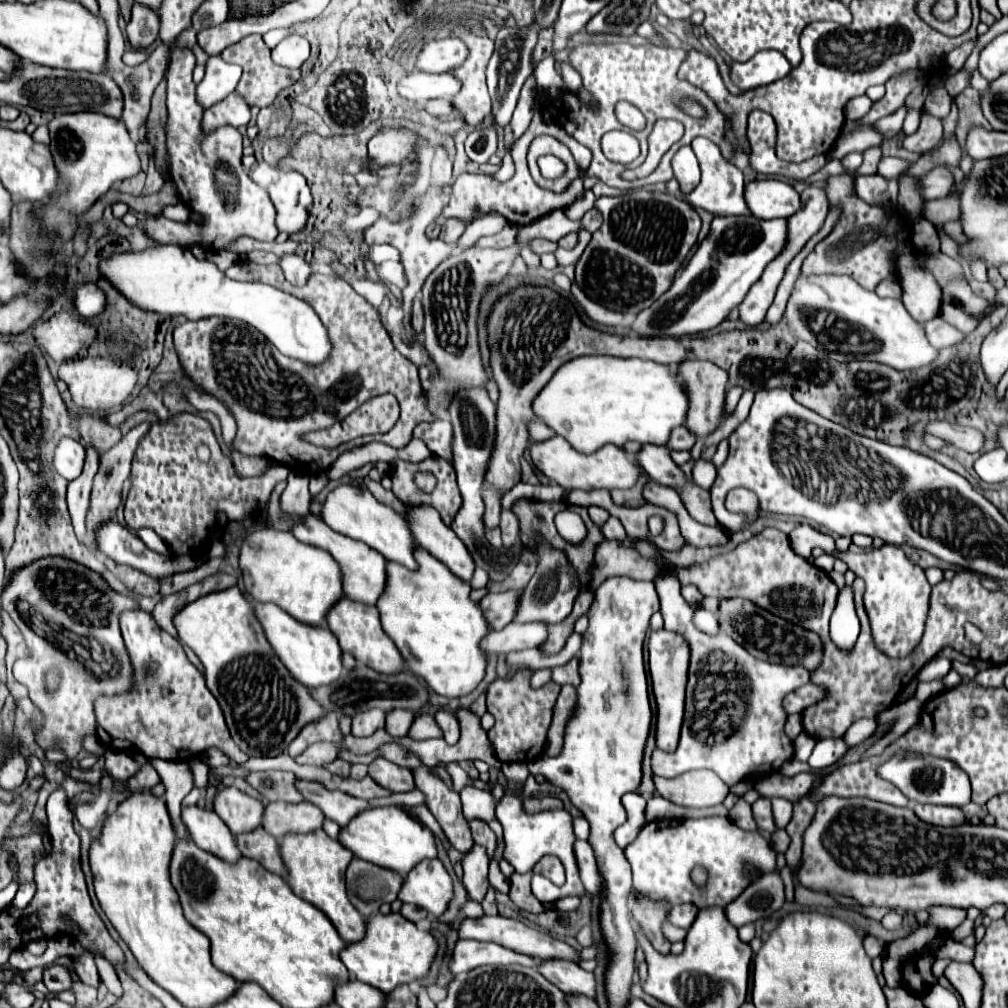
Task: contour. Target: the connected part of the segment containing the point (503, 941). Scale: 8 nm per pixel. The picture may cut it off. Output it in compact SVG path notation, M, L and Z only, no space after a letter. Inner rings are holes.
M483 916L479 920L471 920L467 918L461 928L459 928L459 938L471 938L471 940L485 940L485 942L495 942L495 944L501 944L505 948L511 948L515 952L521 952L521 954L527 954L527 956L533 956L533 958L539 958L541 962L547 962L547 960L569 960L569 962L575 962L579 964L581 962L581 952L575 950L573 946L553 938L551 934L545 934L545 932L539 932L519 920L511 920L511 918L503 918L503 916Z

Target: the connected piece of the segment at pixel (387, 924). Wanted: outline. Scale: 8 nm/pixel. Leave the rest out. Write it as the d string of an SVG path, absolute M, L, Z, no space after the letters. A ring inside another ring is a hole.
M391 912L387 916L377 914L369 918L369 934L365 934L365 942L347 946L341 952L341 962L355 980L361 980L385 994L391 994L401 984L411 984L413 980L425 978L431 970L437 950L439 942L431 932L423 932L401 914Z

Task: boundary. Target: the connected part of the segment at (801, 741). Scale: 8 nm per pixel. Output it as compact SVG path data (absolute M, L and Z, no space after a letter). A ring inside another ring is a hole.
M801 732L801 734L793 740L793 744L795 744L795 760L807 762L809 756L811 756L811 752L813 752L813 748L815 748L815 740L809 738L809 734Z

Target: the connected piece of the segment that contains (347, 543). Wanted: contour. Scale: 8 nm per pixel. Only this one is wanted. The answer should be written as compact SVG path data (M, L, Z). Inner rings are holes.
M307 514L301 524L293 526L291 532L299 542L305 542L305 544L311 544L315 548L321 548L321 550L329 552L339 562L343 578L345 578L345 594L351 600L361 602L361 604L369 604L369 606L377 604L377 600L381 598L381 594L385 590L385 584L387 584L387 568L385 568L387 560L377 550L369 548L367 544L363 544L359 540L351 540L351 538L331 530L323 520L319 520L313 514Z

